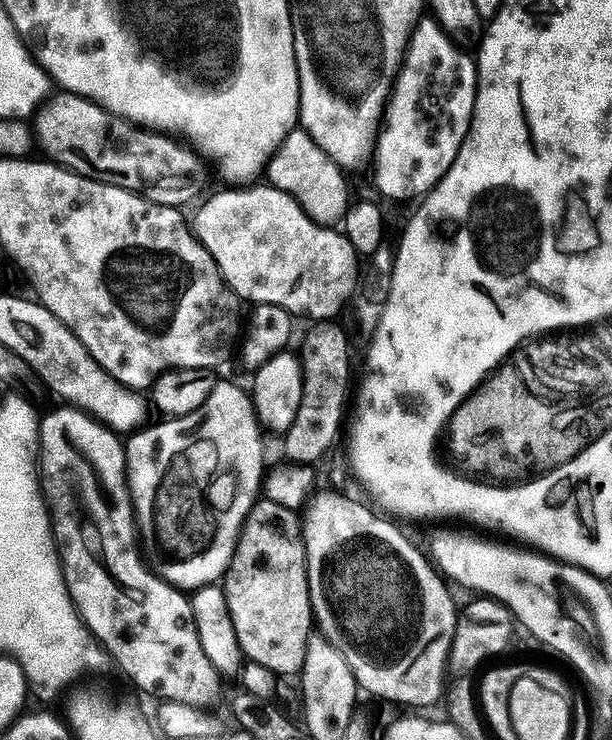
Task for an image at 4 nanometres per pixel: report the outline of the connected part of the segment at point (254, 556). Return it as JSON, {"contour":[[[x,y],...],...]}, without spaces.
{"contour":[[[257,499],[240,527],[236,549],[222,577],[222,587],[226,606],[230,608],[230,622],[234,622],[234,634],[238,634],[238,646],[244,651],[245,661],[264,666],[280,678],[295,677],[306,658],[308,637],[314,632],[301,517],[278,502]]]}

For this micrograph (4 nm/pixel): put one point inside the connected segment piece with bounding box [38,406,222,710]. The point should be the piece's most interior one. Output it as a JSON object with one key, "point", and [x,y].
{"point":[147,625]}

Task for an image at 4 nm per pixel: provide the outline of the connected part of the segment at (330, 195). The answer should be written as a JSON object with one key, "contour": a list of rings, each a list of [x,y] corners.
{"contour":[[[297,126],[278,146],[276,153],[270,158],[266,169],[267,183],[271,187],[290,194],[298,202],[298,206],[316,224],[336,226],[343,221],[350,203],[348,184],[344,181],[346,172],[328,157],[326,150],[310,138],[310,134]]]}

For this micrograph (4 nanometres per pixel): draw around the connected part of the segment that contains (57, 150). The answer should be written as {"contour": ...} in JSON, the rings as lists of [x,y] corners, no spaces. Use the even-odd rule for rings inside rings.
{"contour":[[[60,90],[55,94],[49,95],[34,112],[34,140],[38,148],[40,144],[41,150],[45,152],[41,153],[51,163],[69,168],[80,176],[101,180],[103,184],[129,188],[156,204],[184,206],[187,200],[192,200],[199,194],[200,183],[204,180],[201,161],[189,147],[169,135],[141,128],[128,120],[113,119],[104,108],[100,108],[92,100],[76,96],[72,92]]]}

